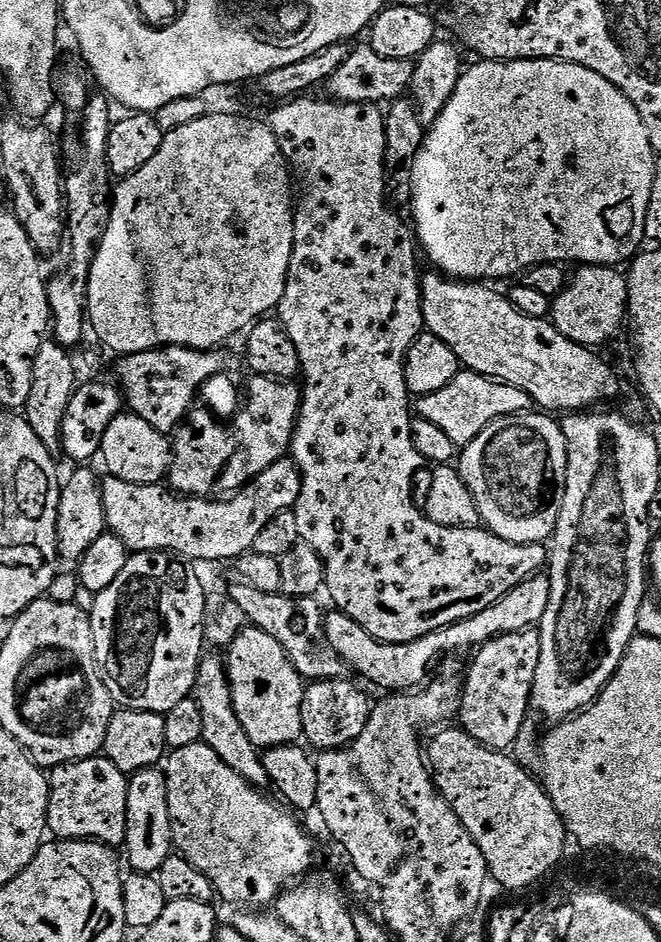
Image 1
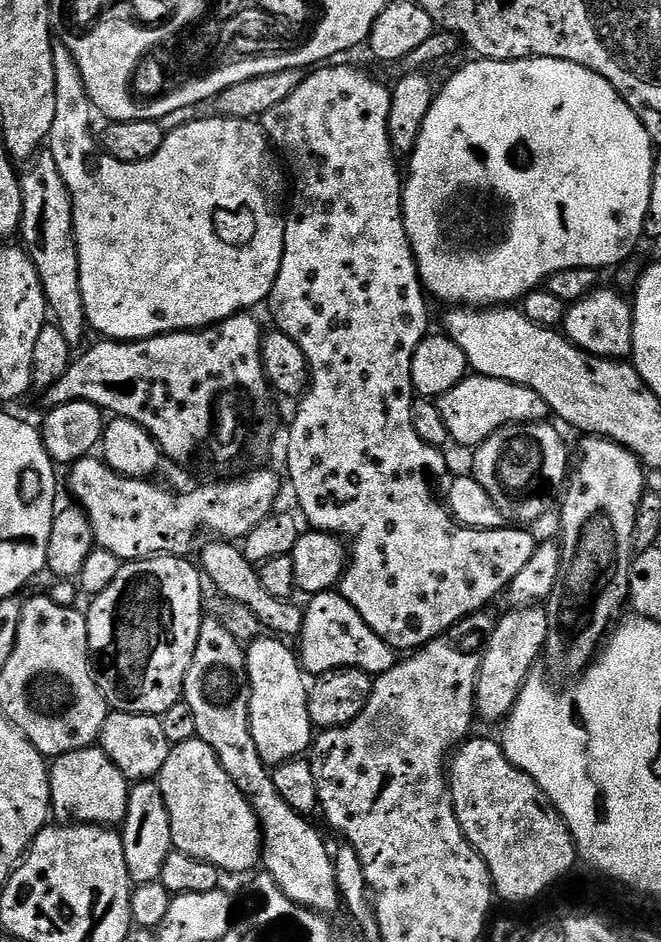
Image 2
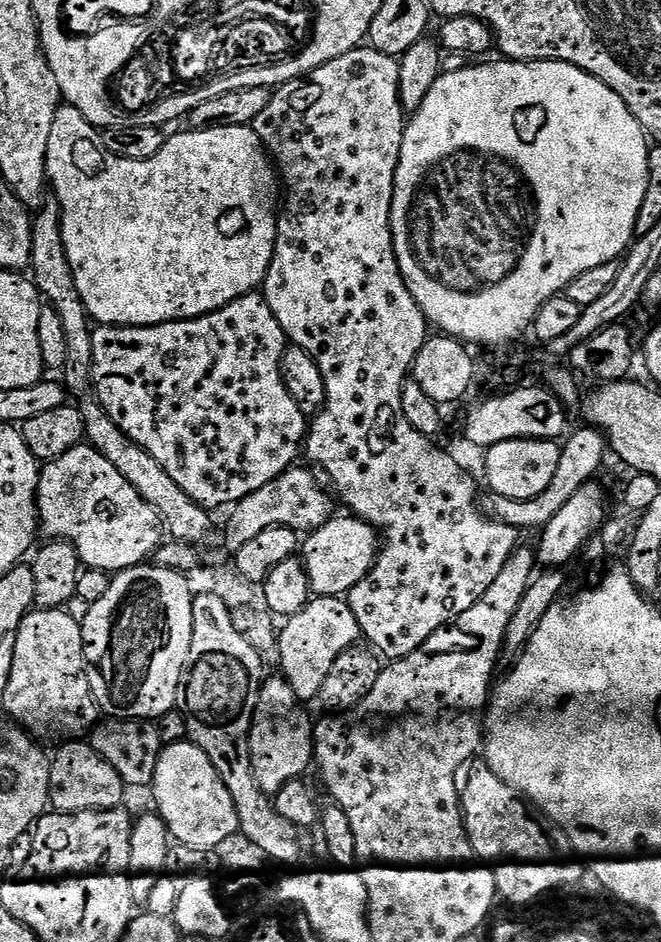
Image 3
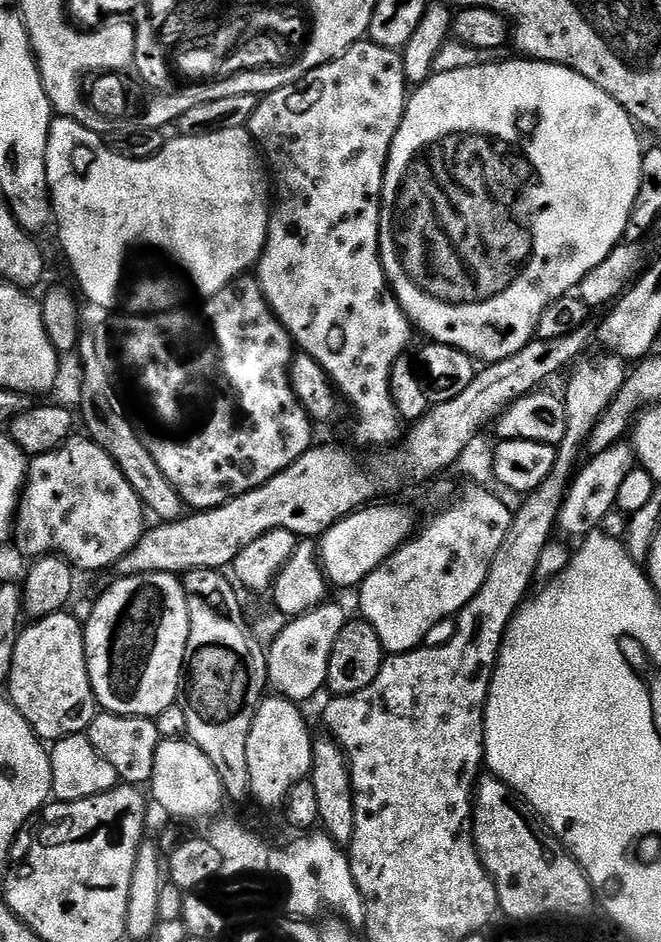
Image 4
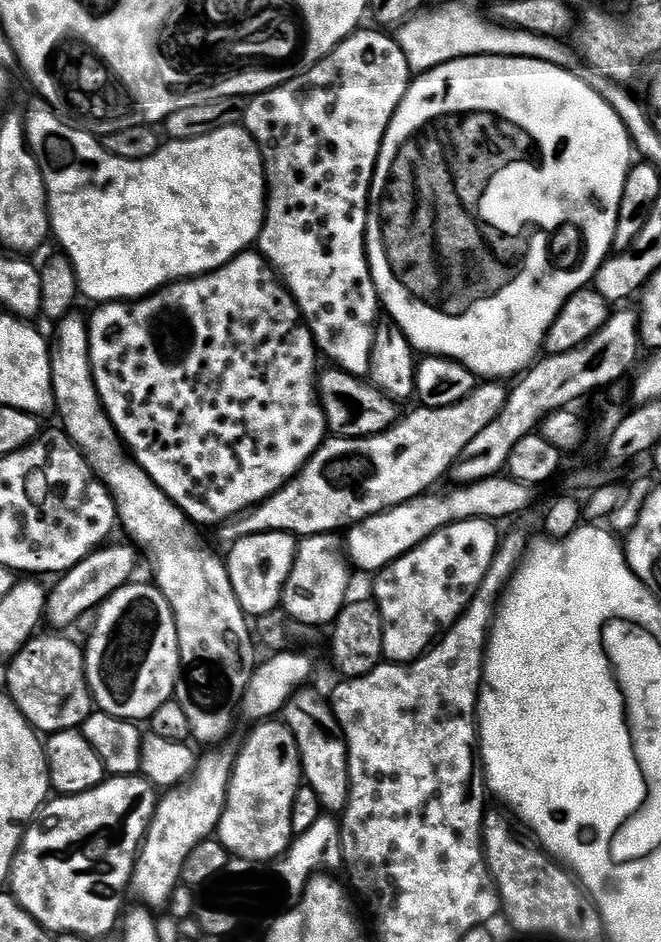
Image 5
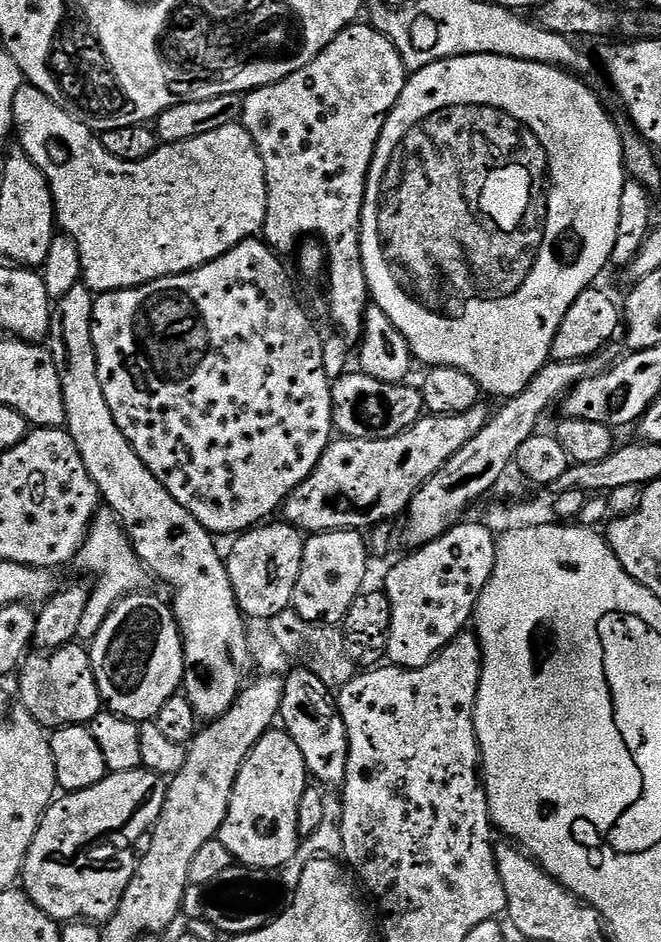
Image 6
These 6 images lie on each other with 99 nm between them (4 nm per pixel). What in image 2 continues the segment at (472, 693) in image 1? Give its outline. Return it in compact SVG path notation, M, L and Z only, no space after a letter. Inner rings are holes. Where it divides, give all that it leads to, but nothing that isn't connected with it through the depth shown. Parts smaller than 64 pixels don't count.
M516 606L508 612L494 627L487 633L488 645L480 656L480 673L476 679L476 714L482 721L497 720L503 721L511 716L512 708L516 705L518 694L522 686L533 675L536 659L541 659L544 643L548 641L548 610L544 606Z

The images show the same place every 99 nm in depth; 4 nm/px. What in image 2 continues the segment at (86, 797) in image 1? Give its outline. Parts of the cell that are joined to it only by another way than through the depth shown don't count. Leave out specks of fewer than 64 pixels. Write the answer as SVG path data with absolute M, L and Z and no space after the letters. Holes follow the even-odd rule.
M93 746L67 752L51 761L48 774L52 795L51 815L56 816L61 825L94 824L97 826L123 825L128 809L130 782L110 762L103 748Z

